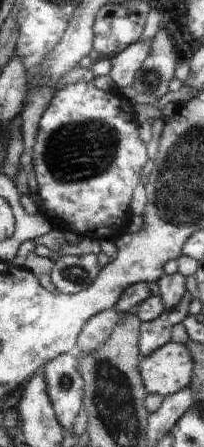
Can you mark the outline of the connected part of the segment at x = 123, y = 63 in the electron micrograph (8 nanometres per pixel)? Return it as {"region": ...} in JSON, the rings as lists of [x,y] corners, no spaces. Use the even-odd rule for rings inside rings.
{"region":[[[139,41],[111,56],[108,75],[109,79],[113,81],[114,89],[130,85],[131,76],[139,69],[148,54],[149,44],[150,42]]]}

